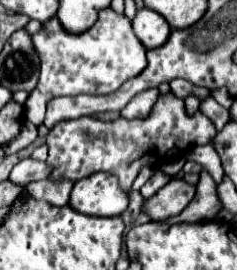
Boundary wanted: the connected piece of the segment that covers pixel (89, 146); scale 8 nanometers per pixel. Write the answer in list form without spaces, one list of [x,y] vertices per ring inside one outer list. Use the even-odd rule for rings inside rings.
[[[170,92],[158,98],[146,120],[118,118],[116,122],[100,122],[92,116],[84,116],[78,120],[58,122],[48,132],[50,152],[46,162],[54,168],[50,180],[68,178],[76,182],[80,178],[90,176],[92,172],[102,170],[118,176],[120,186],[124,190],[130,190],[142,166],[160,168],[166,160],[184,154],[192,146],[210,144],[214,136],[216,136],[214,124],[202,112],[188,116],[184,110],[184,102]]]

